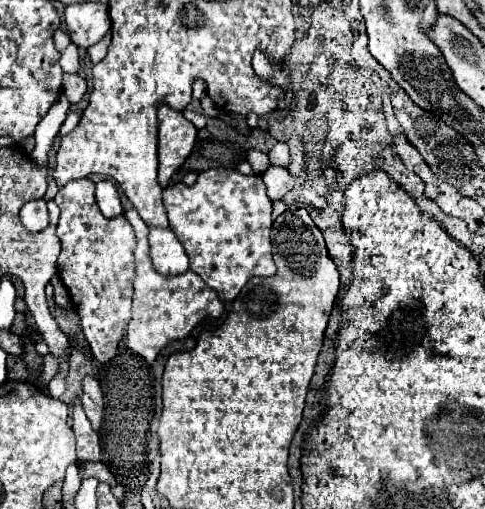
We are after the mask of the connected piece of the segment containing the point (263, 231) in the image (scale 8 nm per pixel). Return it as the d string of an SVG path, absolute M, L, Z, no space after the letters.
M211 168L193 186L183 182L163 190L169 226L183 244L191 270L217 292L221 302L233 302L253 276L273 276L271 258L271 198L259 174L239 174L235 168Z

